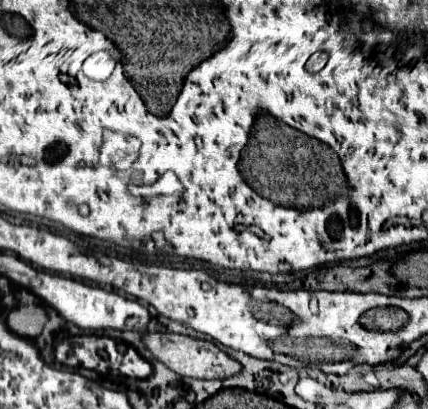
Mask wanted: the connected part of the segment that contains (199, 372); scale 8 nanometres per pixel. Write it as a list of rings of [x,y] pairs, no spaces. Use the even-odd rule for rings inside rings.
[[[148,332],[142,334],[144,346],[160,360],[164,366],[174,370],[180,376],[186,378],[202,378],[202,380],[224,380],[240,370],[240,364],[224,354],[216,344],[200,338],[190,338],[190,336],[180,336],[180,334],[166,334],[166,332]],[[216,368],[220,368],[220,376],[216,376]]]

